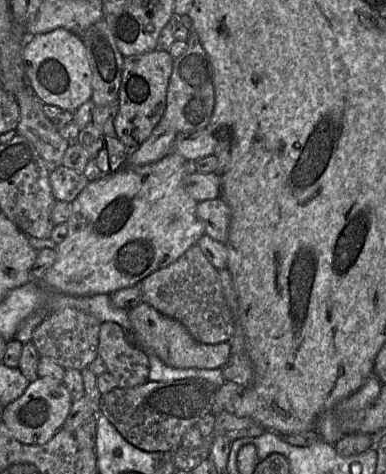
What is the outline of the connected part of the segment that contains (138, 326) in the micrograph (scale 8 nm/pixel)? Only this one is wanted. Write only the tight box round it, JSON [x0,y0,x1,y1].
[128,302,230,369]

